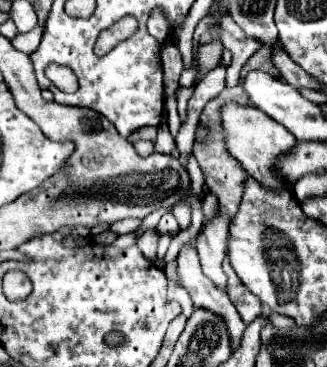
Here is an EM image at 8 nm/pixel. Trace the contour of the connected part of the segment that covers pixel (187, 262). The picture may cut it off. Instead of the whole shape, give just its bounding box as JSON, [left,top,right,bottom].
[178,247,246,351]

